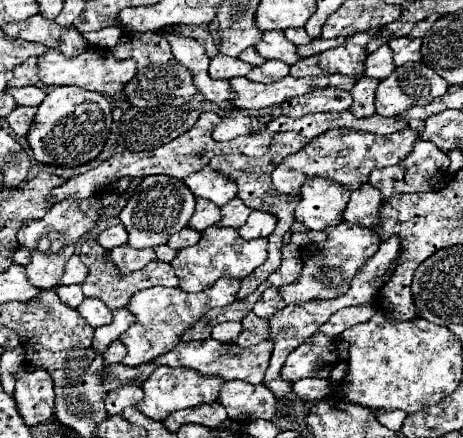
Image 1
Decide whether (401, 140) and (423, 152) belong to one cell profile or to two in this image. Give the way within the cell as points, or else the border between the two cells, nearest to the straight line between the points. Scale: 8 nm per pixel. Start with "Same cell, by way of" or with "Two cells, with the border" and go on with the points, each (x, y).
Two cells, with the border (369, 182), (372, 171), (397, 165), (412, 152), (412, 149), (419, 140)

